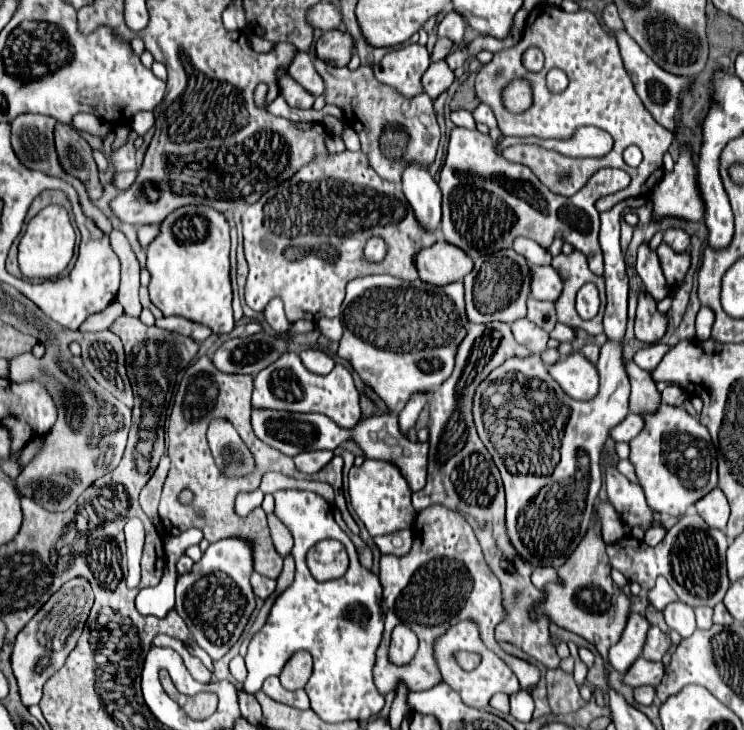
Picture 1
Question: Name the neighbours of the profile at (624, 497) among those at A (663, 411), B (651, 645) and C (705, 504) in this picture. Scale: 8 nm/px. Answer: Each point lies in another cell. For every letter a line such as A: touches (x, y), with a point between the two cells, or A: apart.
A: touches (645, 497)
B: apart
C: apart

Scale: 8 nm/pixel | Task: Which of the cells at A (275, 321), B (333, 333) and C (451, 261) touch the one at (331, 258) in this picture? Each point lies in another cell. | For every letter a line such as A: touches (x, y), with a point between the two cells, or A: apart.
A: touches (283, 308)
B: touches (328, 318)
C: touches (417, 253)

